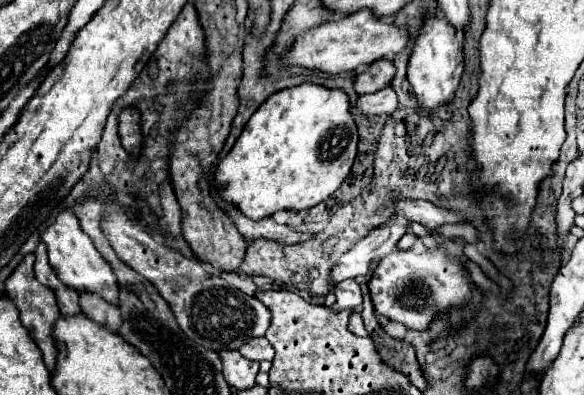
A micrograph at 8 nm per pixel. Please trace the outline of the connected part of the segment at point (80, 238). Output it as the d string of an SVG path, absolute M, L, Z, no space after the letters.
M63 209L55 223L49 225L41 239L47 243L49 249L49 263L53 265L53 269L57 271L57 277L71 285L77 291L87 291L87 293L99 293L103 299L107 299L109 303L115 305L117 295L119 295L119 287L117 287L117 277L115 273L109 269L107 261L103 261L103 257L99 255L99 251L95 249L93 241L81 231L79 227L79 219L71 209Z

